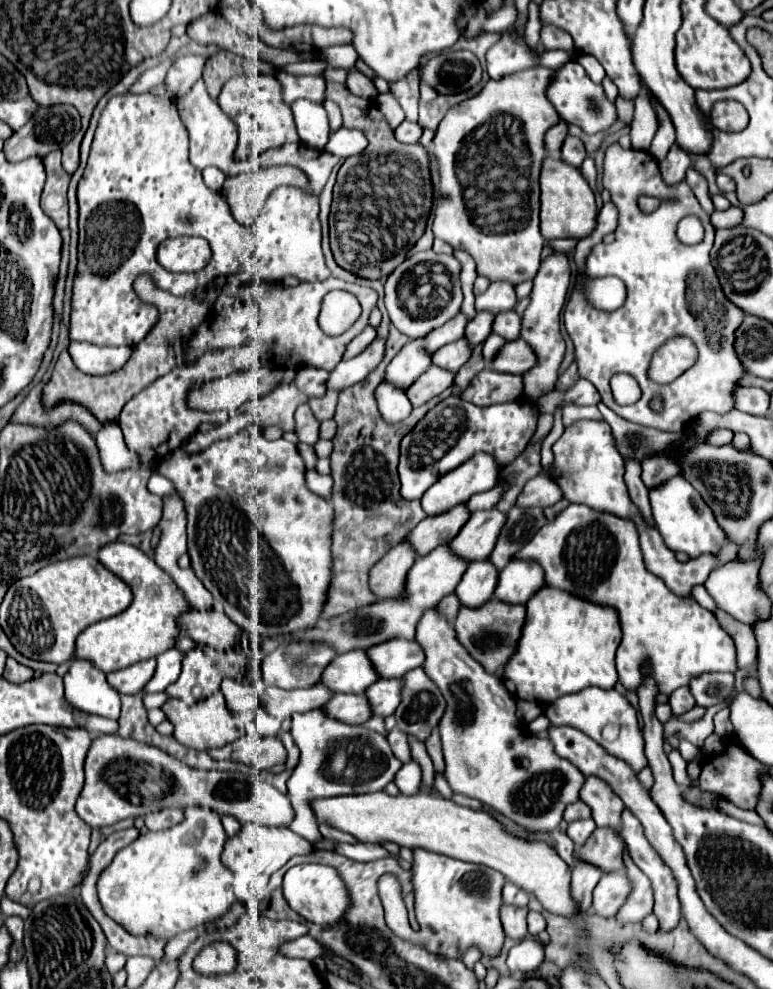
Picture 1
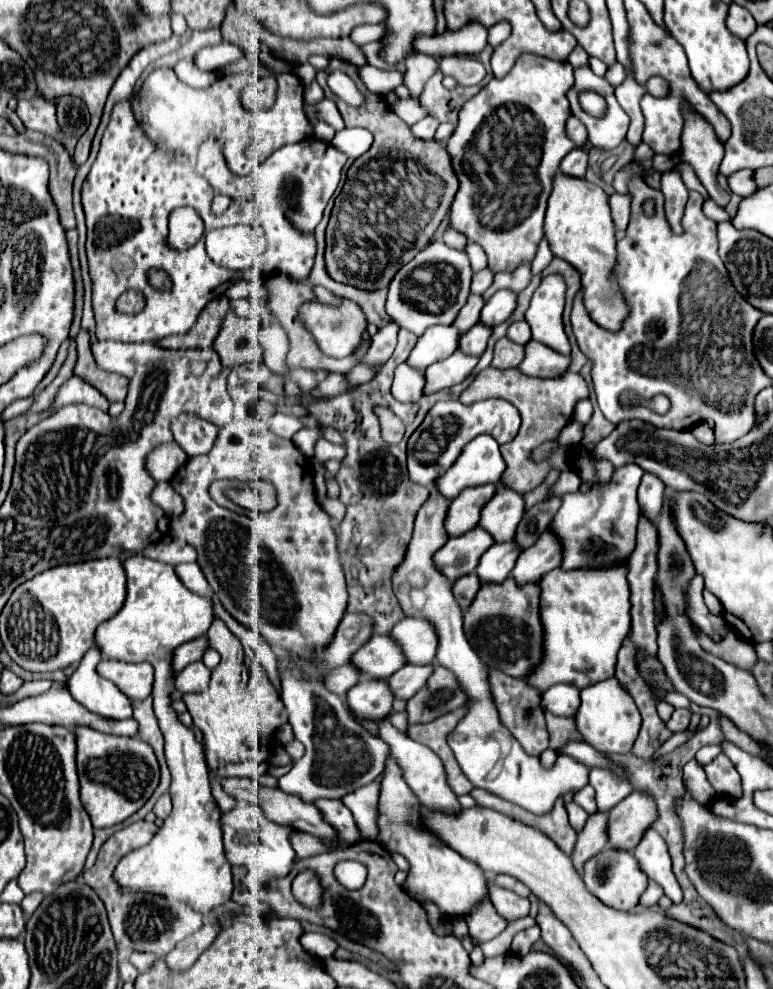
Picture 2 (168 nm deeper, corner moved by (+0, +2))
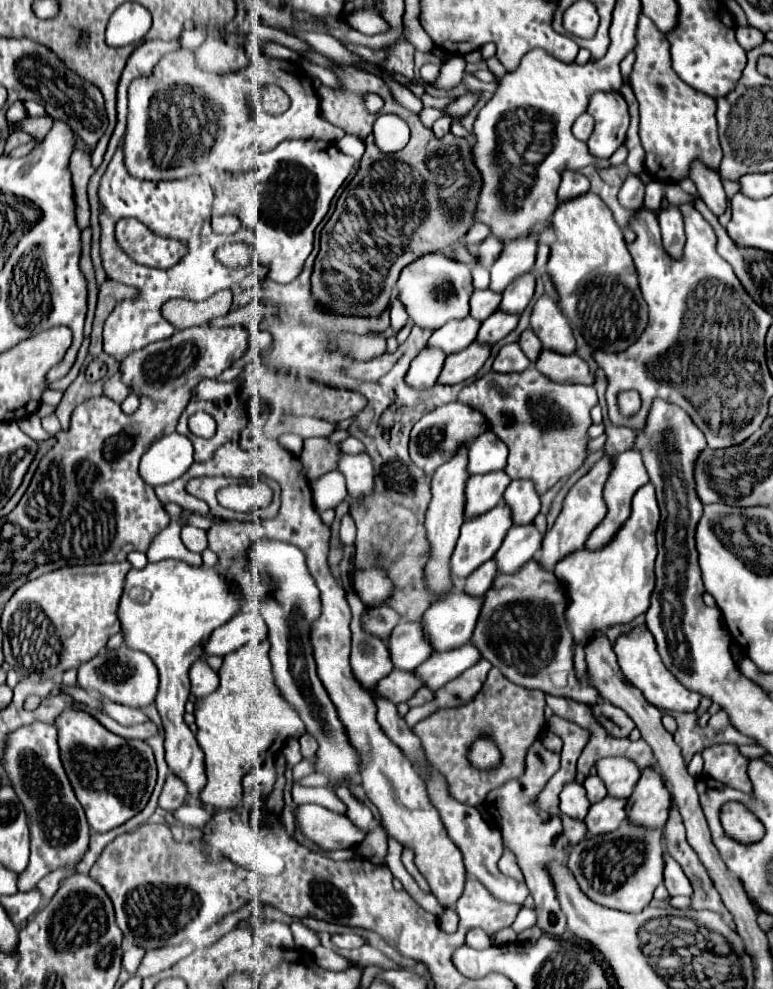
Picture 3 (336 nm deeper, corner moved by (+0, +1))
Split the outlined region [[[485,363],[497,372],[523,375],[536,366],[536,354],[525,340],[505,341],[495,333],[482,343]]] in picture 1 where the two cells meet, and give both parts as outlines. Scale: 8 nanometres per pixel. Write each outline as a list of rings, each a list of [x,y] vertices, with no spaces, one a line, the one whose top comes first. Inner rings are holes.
[[[495,333],[489,334],[489,337],[482,343],[483,344],[483,357],[485,358],[485,363],[488,365],[492,363],[494,357],[500,351],[501,346],[504,346],[505,339],[501,338]]]
[[[520,337],[517,340],[505,341],[492,363],[488,365],[497,372],[523,375],[536,366],[536,354],[532,347],[529,347],[529,343]]]

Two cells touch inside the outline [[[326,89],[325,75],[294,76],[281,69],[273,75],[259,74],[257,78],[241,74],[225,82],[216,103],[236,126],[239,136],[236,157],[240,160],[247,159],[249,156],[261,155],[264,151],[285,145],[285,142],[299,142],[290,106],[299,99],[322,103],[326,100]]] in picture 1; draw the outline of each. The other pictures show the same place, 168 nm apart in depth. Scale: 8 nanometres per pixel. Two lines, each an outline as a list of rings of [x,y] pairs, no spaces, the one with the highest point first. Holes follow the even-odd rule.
[[[281,69],[275,71],[273,75],[277,82],[280,83],[282,100],[289,107],[299,99],[316,103],[322,103],[326,100],[325,75],[294,76],[291,73],[281,71]]]
[[[245,74],[235,76],[225,82],[216,103],[236,126],[239,136],[236,157],[240,160],[261,155],[264,151],[285,145],[285,142],[299,142],[293,112],[283,102],[281,86],[274,75],[259,74],[257,78]]]

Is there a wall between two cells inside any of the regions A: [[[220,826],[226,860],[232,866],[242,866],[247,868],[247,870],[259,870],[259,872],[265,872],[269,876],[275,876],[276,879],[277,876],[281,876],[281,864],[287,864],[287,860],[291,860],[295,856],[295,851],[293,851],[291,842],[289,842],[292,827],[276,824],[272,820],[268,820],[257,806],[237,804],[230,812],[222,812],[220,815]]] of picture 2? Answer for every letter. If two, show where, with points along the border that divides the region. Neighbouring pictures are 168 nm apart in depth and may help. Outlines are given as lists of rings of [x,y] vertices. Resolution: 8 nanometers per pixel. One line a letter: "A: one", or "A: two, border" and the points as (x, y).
A: one

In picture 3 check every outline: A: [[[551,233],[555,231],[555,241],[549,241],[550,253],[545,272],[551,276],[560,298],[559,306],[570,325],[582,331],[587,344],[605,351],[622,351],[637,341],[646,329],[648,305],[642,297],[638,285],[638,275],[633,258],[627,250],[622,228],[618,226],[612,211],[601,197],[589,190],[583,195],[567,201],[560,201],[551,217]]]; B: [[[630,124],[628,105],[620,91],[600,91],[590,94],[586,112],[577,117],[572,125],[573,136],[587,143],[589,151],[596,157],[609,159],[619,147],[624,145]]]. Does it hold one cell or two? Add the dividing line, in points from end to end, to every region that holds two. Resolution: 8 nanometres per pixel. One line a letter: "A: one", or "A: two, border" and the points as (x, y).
A: one
B: two, border (586, 111), (593, 120), (593, 127), (586, 142)

